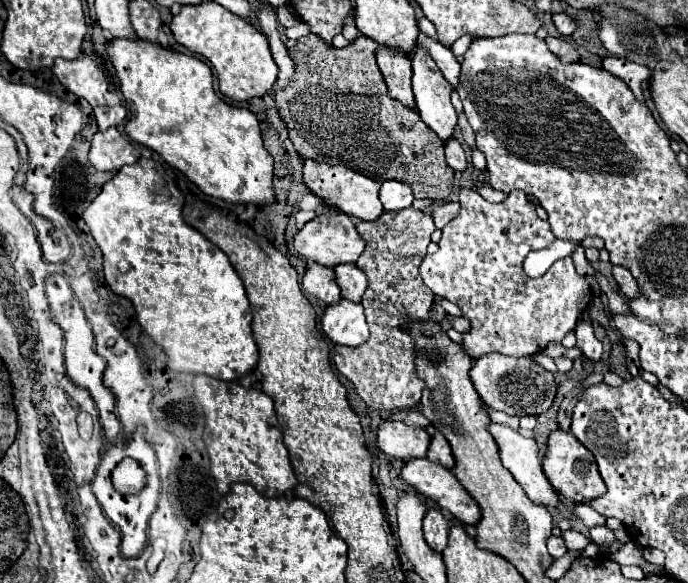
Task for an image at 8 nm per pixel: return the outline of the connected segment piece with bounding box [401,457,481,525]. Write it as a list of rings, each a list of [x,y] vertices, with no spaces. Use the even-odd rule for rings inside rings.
[[[423,457],[423,459],[409,459],[401,475],[423,497],[435,501],[441,509],[447,509],[459,521],[475,525],[481,519],[479,505],[461,487],[451,469],[445,469]]]

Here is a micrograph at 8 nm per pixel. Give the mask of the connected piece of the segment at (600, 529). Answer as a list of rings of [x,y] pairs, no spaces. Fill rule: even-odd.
[[[597,525],[589,533],[591,533],[591,541],[601,547],[599,553],[605,553],[605,547],[609,547],[615,541],[615,535],[607,525]]]

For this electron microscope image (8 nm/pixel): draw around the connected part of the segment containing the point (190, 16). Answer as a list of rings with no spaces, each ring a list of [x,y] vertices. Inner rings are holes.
[[[217,1],[181,7],[171,21],[171,33],[177,43],[211,61],[219,77],[219,91],[229,99],[247,101],[251,97],[263,97],[277,81],[279,69],[271,59],[267,37],[243,17],[221,7]]]

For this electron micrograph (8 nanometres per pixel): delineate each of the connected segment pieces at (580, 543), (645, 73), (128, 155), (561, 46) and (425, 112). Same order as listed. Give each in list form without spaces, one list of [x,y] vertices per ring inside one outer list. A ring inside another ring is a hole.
[[[563,531],[563,539],[565,539],[565,545],[569,551],[581,551],[585,549],[585,545],[589,543],[589,539],[585,535],[581,535],[579,531]]]
[[[605,57],[603,59],[603,67],[613,73],[615,77],[623,79],[629,89],[635,93],[635,97],[645,103],[645,95],[643,95],[643,89],[641,89],[641,83],[647,81],[651,77],[651,69],[645,67],[645,65],[639,65],[639,63],[633,63],[633,61],[625,61],[625,59],[619,59],[619,57]]]
[[[111,127],[105,133],[97,131],[93,135],[89,161],[97,171],[117,171],[125,165],[133,165],[137,159],[133,155],[133,145]]]
[[[547,37],[545,43],[547,43],[547,47],[561,59],[561,63],[565,63],[565,65],[579,63],[577,51],[575,51],[567,41],[563,41],[563,39],[559,39],[559,37]]]
[[[423,49],[413,55],[413,93],[421,119],[447,141],[457,125],[457,113],[451,105],[453,85],[445,81],[441,69]]]

